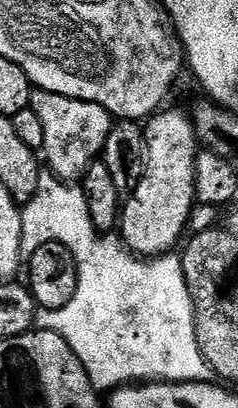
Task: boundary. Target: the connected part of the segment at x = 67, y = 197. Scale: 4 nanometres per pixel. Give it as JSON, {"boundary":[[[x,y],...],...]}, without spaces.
{"boundary":[[[49,170],[41,171],[37,178],[37,188],[33,195],[27,201],[30,208],[28,212],[28,224],[30,220],[34,220],[36,232],[33,235],[25,235],[22,237],[21,246],[23,253],[30,255],[39,249],[40,246],[48,244],[60,244],[64,246],[70,254],[73,261],[76,262],[77,268],[77,284],[76,291],[72,294],[72,298],[62,308],[42,310],[37,313],[36,320],[41,327],[48,332],[60,335],[68,346],[72,346],[72,350],[76,354],[76,358],[80,358],[80,362],[84,366],[84,370],[90,379],[90,385],[96,392],[108,390],[107,392],[125,387],[131,382],[161,382],[161,383],[207,383],[212,376],[210,363],[202,356],[200,346],[196,342],[196,334],[194,333],[194,298],[186,285],[186,275],[182,269],[182,261],[177,255],[166,254],[161,258],[142,259],[137,255],[131,254],[124,247],[123,241],[114,234],[101,233],[91,220],[91,212],[88,210],[88,204],[85,195],[78,189],[72,190],[65,181],[59,179],[57,175]]]}

